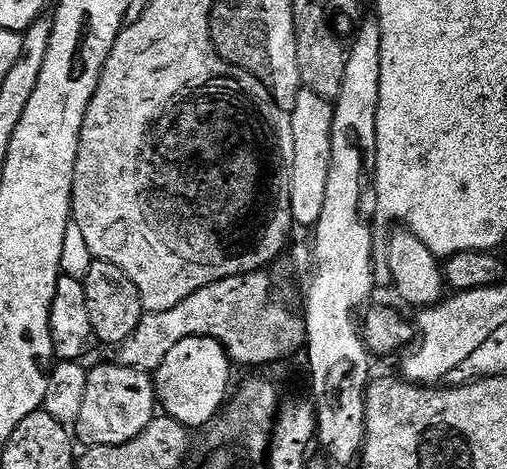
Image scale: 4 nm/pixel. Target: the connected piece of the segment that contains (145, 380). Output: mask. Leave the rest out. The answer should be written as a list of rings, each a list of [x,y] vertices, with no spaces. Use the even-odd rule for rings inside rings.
[[[90,367],[86,373],[84,385],[84,405],[80,408],[80,415],[76,424],[77,438],[83,439],[83,444],[99,447],[100,445],[124,445],[124,441],[132,441],[156,417],[156,400],[154,397],[154,380],[145,371],[137,367]]]

